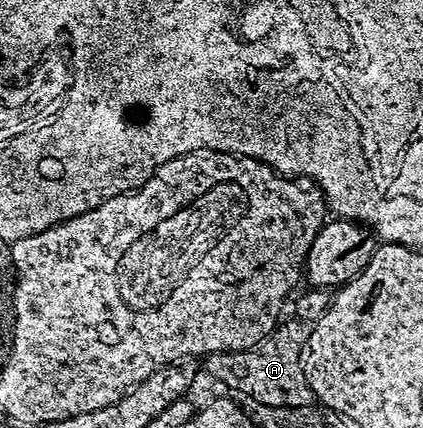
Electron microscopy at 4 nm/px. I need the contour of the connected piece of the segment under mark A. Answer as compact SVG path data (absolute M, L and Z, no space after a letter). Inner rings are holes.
M302 319L291 320L283 320L275 325L274 330L264 339L260 339L260 343L256 343L251 349L228 351L227 353L210 353L204 358L204 370L215 377L219 386L226 389L244 391L245 394L252 395L253 398L258 399L260 403L268 404L271 407L308 408L313 406L316 398L306 378L306 367L304 364L304 358L310 343L311 326Z

